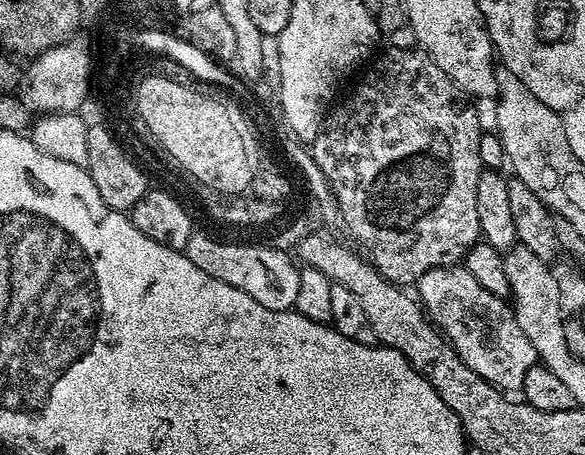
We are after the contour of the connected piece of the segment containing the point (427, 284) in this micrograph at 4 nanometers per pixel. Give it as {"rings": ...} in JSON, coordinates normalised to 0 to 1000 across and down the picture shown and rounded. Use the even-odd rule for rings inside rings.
{"rings":[[[762,585],[730,593],[730,602],[723,602],[709,620],[711,633],[718,666],[732,679],[738,701],[757,723],[759,736],[781,767],[785,787],[791,787],[791,796],[798,796],[798,804],[805,804],[812,822],[819,822],[843,851],[870,866],[889,864],[894,831],[901,831],[901,813],[908,813],[908,804],[920,798],[920,789],[915,760],[908,760],[901,734],[887,725],[887,708],[880,699],[875,675],[838,637],[829,637],[793,585]],[[802,738],[822,765],[795,765],[802,756]]]}

